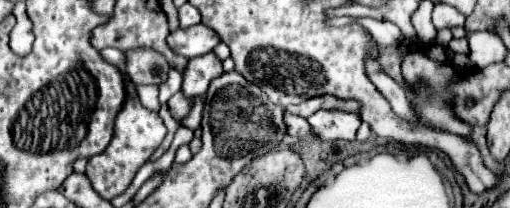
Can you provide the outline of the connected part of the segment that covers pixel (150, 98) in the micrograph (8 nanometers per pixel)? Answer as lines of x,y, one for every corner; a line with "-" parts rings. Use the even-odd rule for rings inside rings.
136,85
138,97
142,101
142,105
150,111
158,111
160,109
160,101
158,101
158,87
154,85

